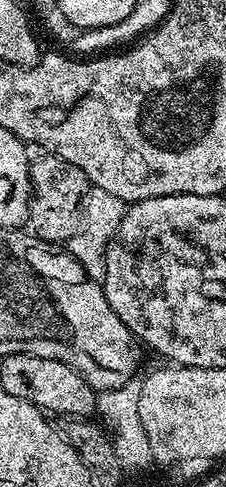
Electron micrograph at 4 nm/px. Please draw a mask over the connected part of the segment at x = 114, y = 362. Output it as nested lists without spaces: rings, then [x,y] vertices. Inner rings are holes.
[[[93,280],[91,285],[86,282],[78,285],[69,285],[58,293],[62,297],[62,309],[66,309],[66,317],[70,317],[70,325],[74,325],[74,337],[78,337],[78,349],[82,353],[94,353],[90,357],[90,365],[78,365],[76,371],[82,369],[79,375],[96,391],[115,389],[121,385],[127,385],[129,381],[135,380],[134,372],[142,361],[143,346],[140,344],[133,331],[124,324],[120,315],[112,311],[105,293],[102,292],[101,284]],[[86,309],[86,313],[82,313]],[[94,313],[102,313],[102,325],[94,325]]]

